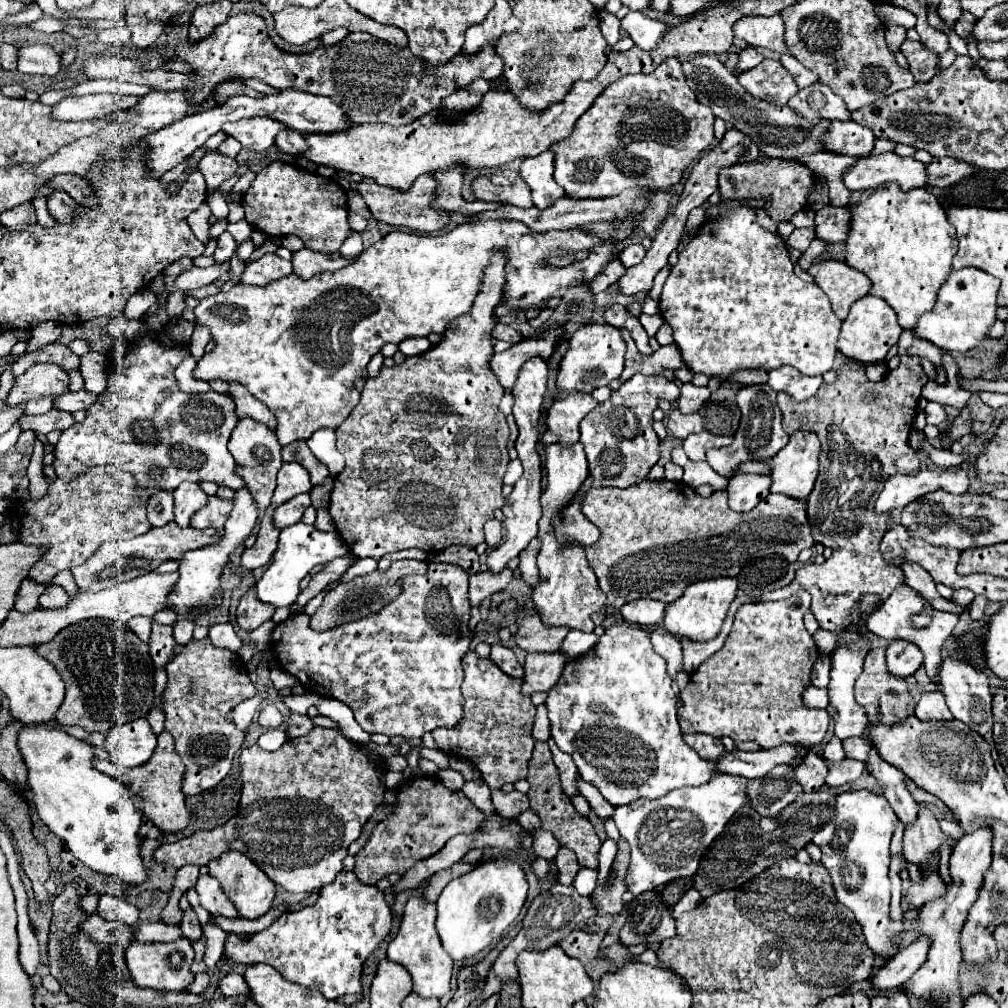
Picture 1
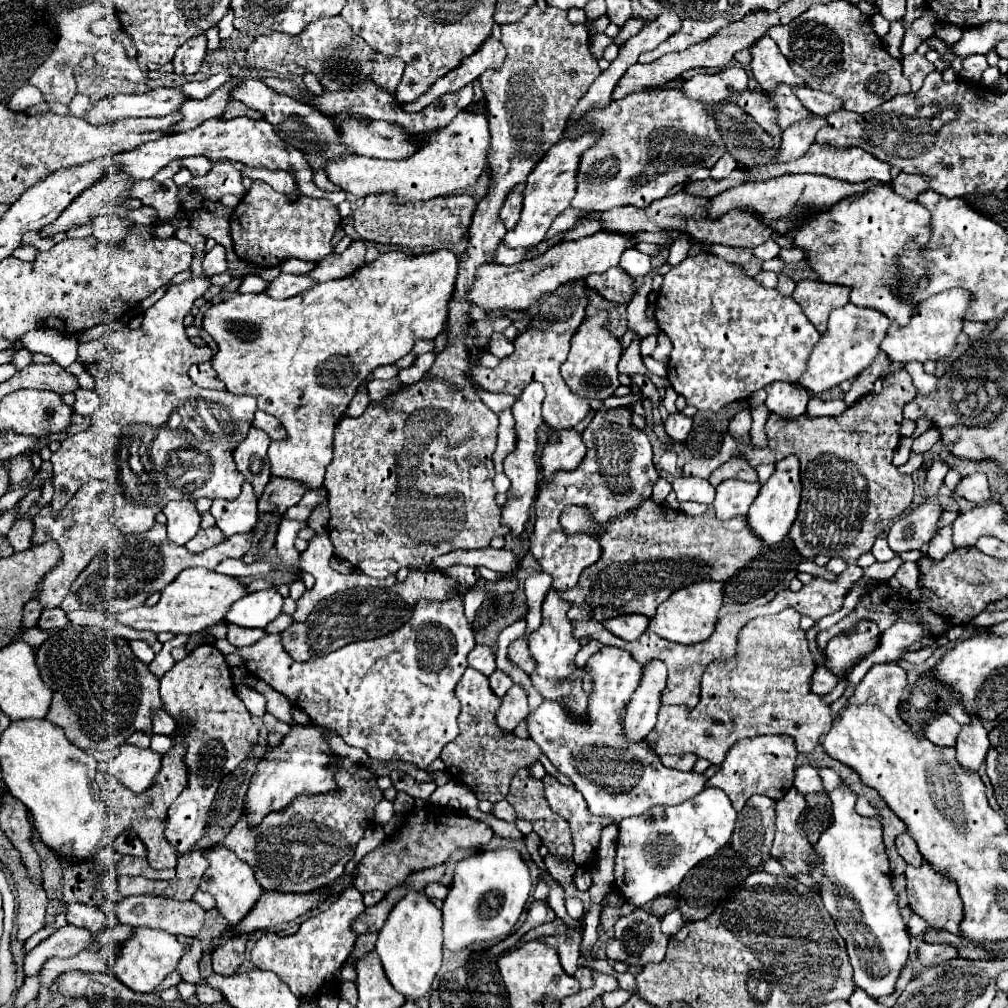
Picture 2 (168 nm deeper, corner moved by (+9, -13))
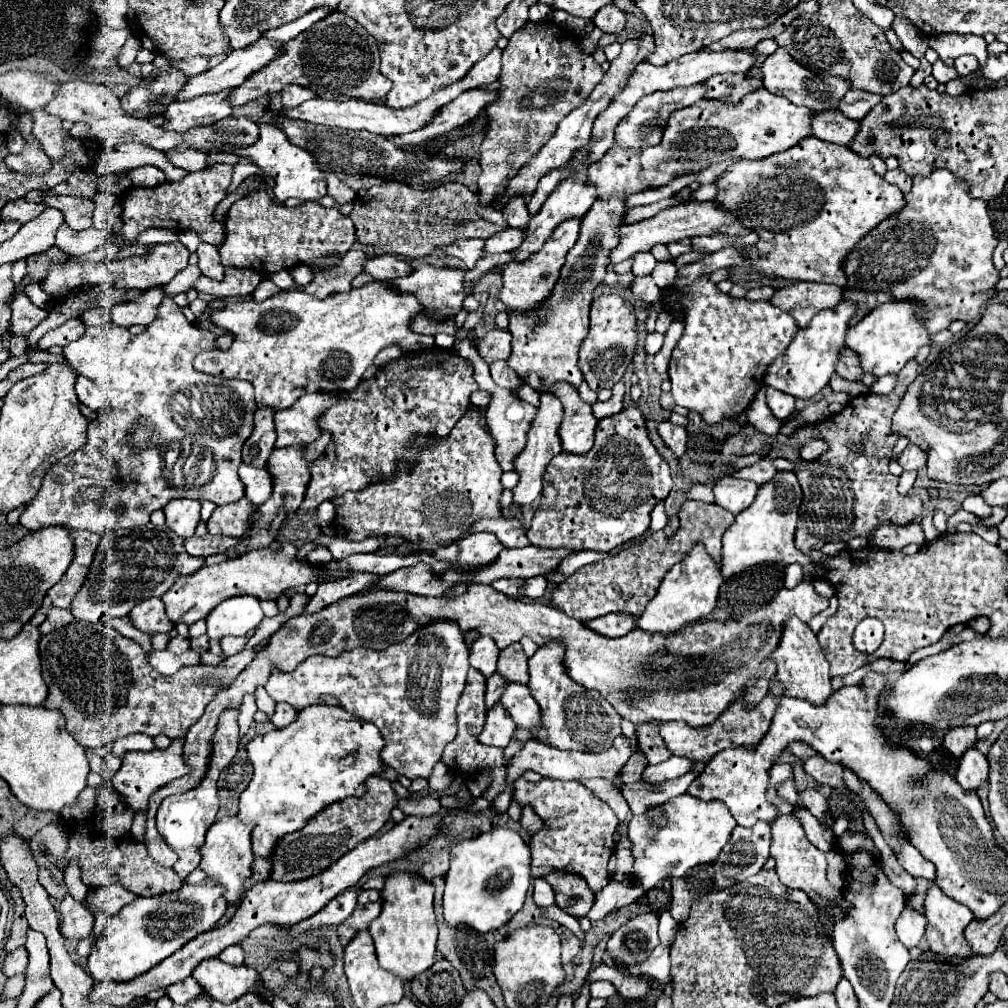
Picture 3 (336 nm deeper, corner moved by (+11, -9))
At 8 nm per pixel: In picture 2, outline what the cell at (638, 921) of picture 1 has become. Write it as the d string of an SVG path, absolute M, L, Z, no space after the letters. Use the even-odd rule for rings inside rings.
M635 910L629 916L623 916L615 924L615 938L607 946L607 958L611 960L621 960L629 966L645 966L645 964L655 964L665 958L669 936L661 932L661 920L645 910Z

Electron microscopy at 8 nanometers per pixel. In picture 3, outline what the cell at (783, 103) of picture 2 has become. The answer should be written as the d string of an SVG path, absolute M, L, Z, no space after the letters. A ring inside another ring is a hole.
M837 110L813 112L811 120L811 136L841 146L847 146L849 138L853 138L853 130L857 130L857 122Z

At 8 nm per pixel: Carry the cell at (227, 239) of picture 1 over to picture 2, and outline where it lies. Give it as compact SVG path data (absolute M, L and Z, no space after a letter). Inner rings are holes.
M215 244L203 258L203 272L207 276L213 276L213 274L221 274L227 270L227 262L225 262L225 248Z

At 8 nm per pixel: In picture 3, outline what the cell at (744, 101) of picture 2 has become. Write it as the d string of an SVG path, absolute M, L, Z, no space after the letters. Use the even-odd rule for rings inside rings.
M765 88L751 90L745 94L737 104L731 104L723 98L703 98L701 102L675 110L669 116L669 122L663 128L661 142L655 146L643 146L643 148L623 148L613 144L607 154L587 168L587 186L593 186L597 190L597 196L631 196L639 192L647 192L651 188L659 188L669 184L671 180L683 176L683 174L695 174L711 164L719 164L723 160L743 156L743 158L767 158L771 154L783 152L793 148L799 140L807 138L811 134L809 126L811 110L805 106L795 106L787 98L775 96Z

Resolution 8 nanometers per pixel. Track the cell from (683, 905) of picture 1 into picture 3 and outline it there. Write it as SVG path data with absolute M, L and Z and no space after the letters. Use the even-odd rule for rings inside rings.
M663 910L659 914L659 940L661 940L661 944L665 944L665 946L671 946L673 944L677 926L679 924L673 920L673 916L667 910Z

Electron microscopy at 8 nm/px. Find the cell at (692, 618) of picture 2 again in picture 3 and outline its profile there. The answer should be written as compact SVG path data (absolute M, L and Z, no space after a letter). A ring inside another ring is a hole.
M697 544L689 552L685 562L679 562L677 566L673 566L669 570L669 574L661 582L655 598L649 602L645 612L639 616L637 626L649 634L663 634L663 636L677 634L683 626L693 624L693 622L705 618L707 614L711 614L711 610L717 604L721 584L723 584L723 576L717 570L713 558L705 552L705 548L701 544Z

